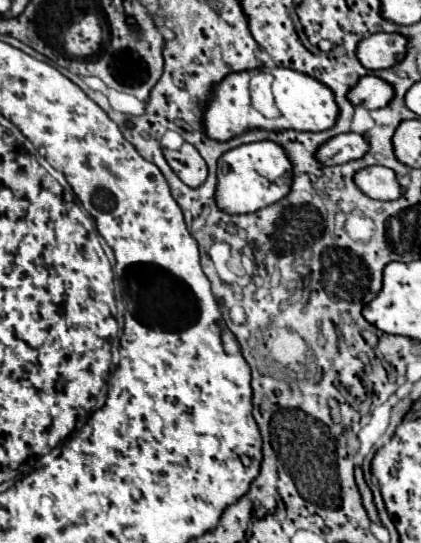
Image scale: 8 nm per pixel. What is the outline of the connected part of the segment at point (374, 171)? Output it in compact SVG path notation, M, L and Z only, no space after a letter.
M380 165L364 167L354 173L354 183L364 195L368 195L372 199L392 201L392 199L400 197L398 179L396 179L394 171L388 167L380 167Z

